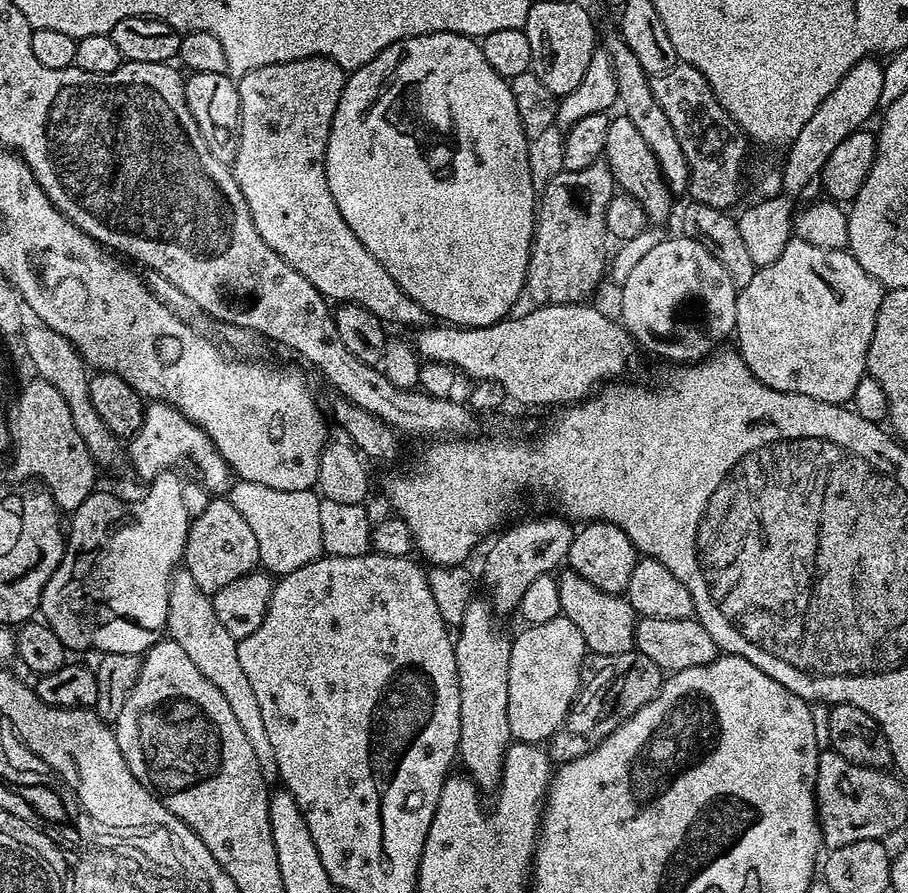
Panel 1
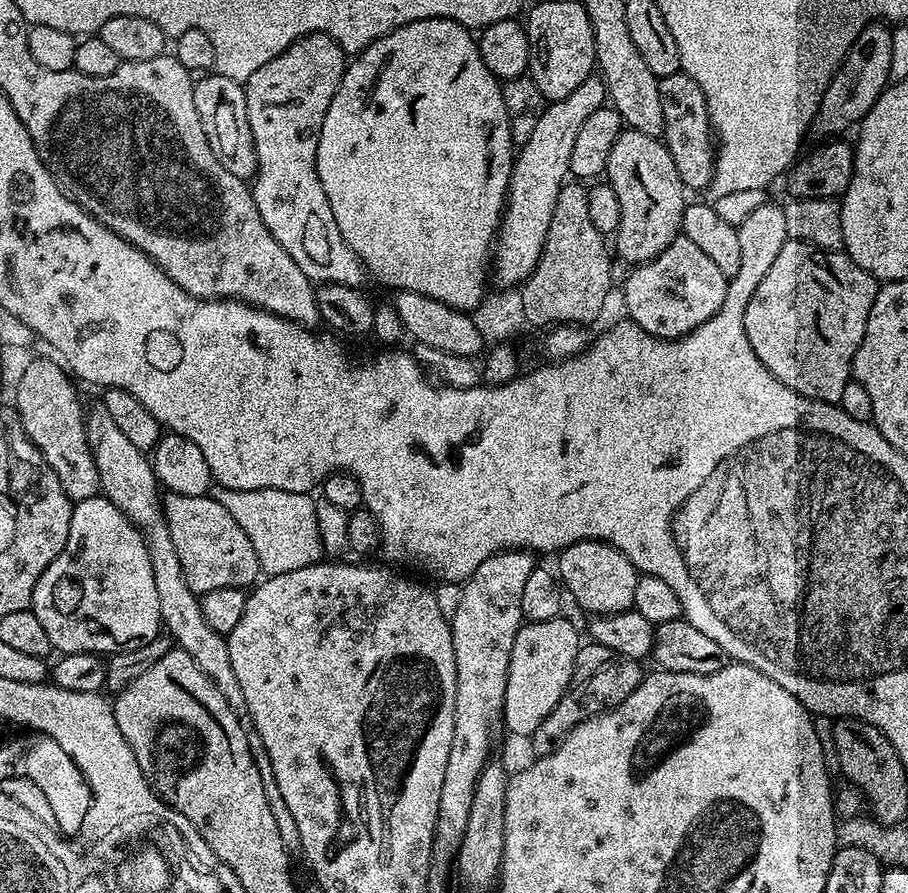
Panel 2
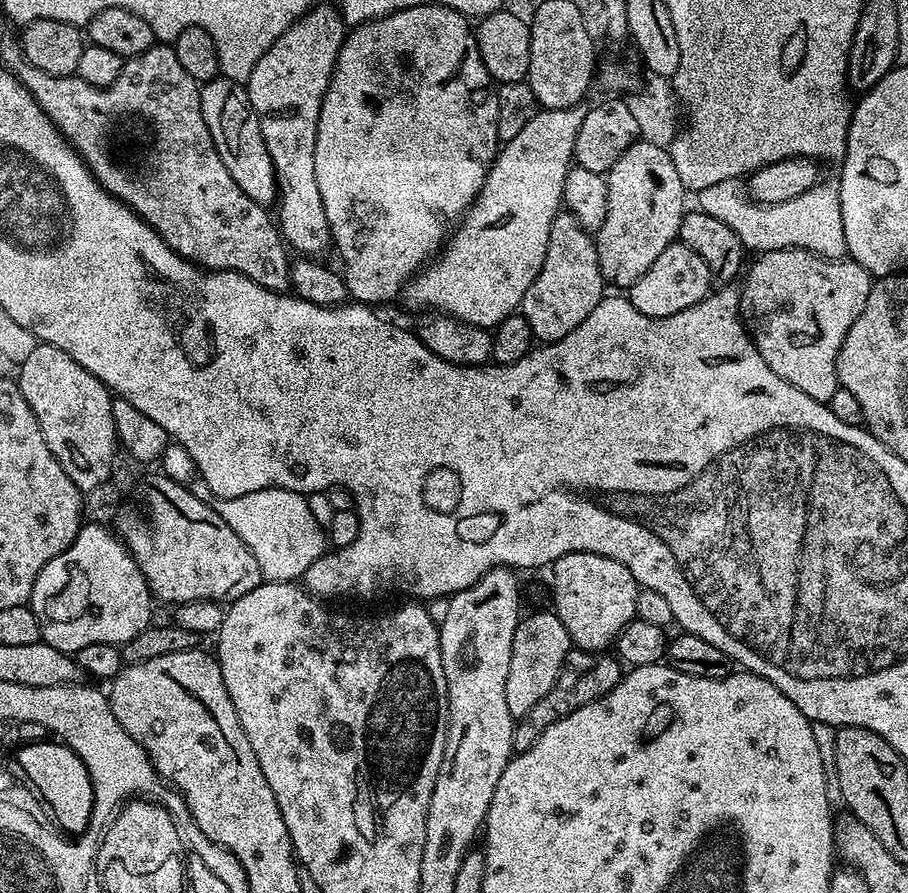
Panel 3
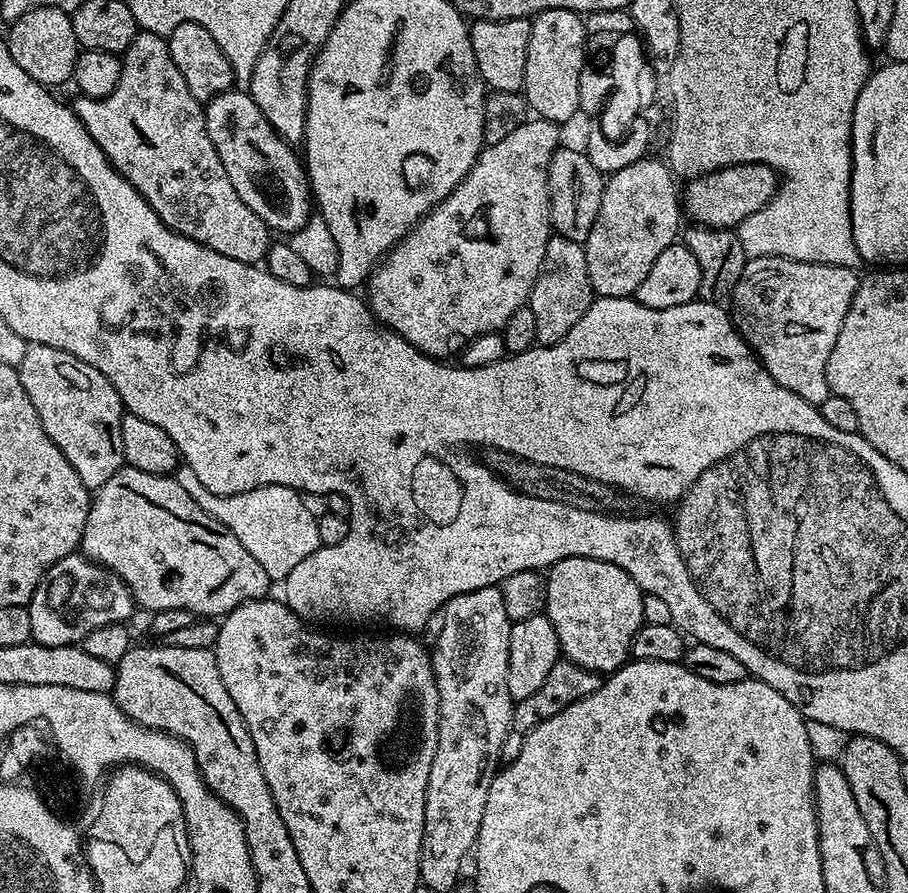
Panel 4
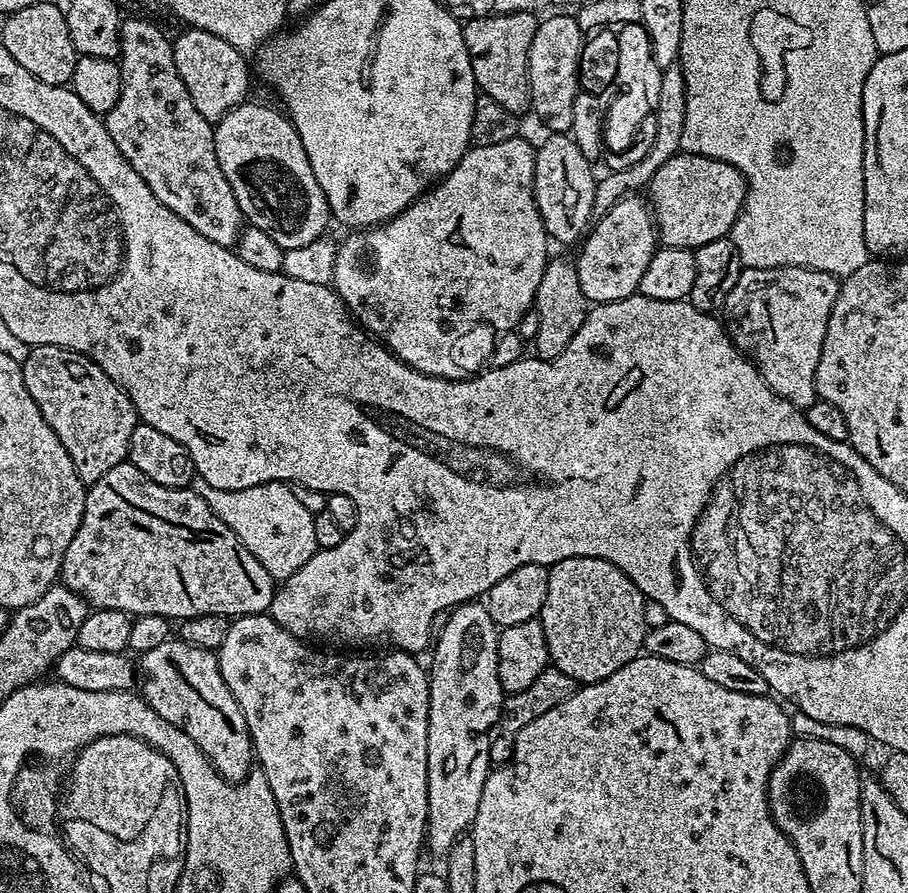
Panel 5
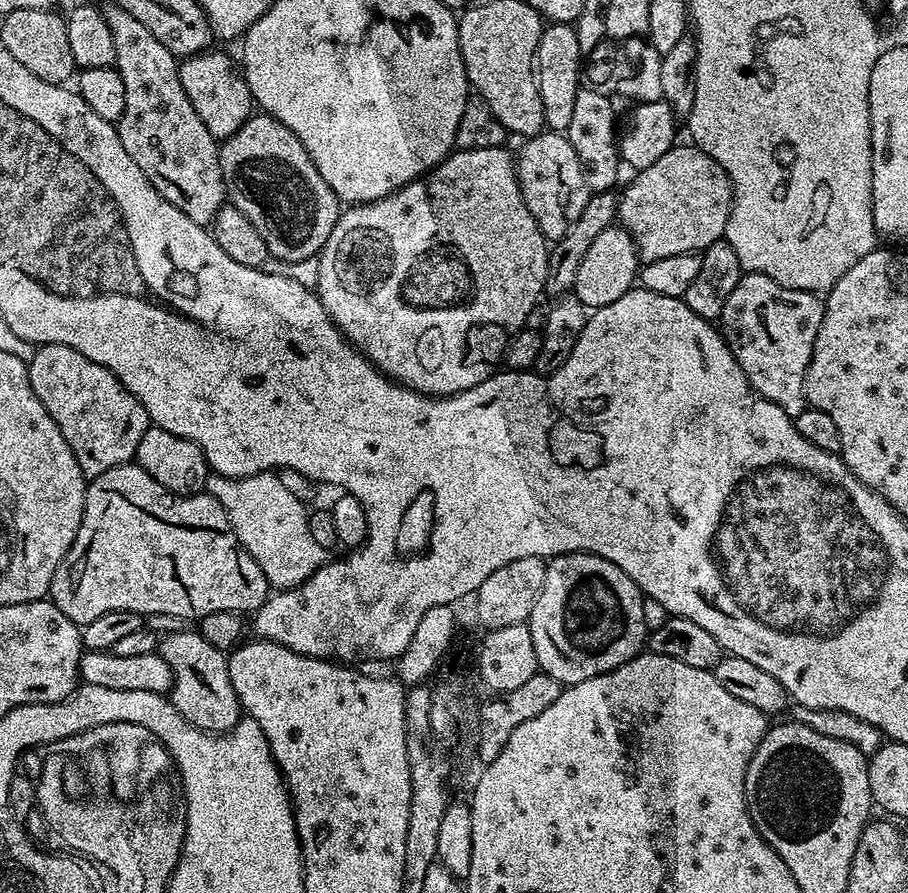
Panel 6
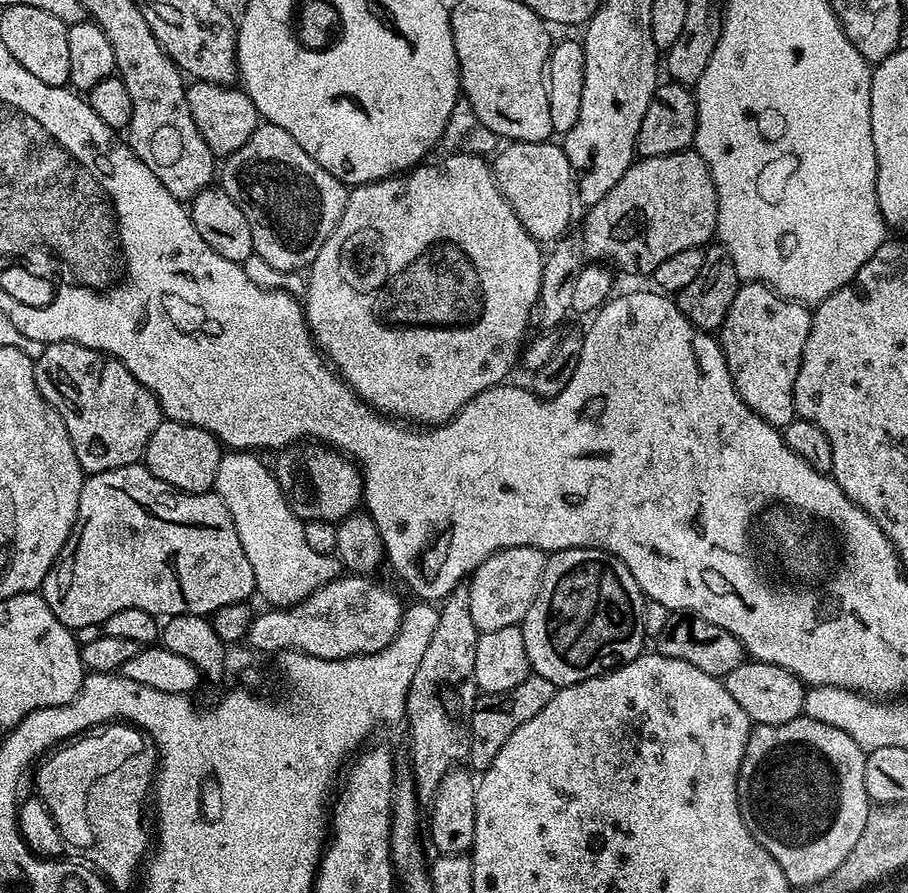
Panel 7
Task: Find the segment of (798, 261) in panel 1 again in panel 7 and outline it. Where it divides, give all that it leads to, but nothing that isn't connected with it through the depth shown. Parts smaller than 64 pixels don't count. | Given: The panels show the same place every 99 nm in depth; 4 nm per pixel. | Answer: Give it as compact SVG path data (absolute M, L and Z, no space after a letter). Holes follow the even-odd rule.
M744 282L741 283L738 294L734 294L734 302L730 304L730 310L718 329L720 349L724 352L726 366L730 370L742 402L746 402L750 410L754 410L766 422L781 430L789 422L797 419L794 406L794 378L798 378L802 350L806 346L811 325L812 312L805 305L779 296L767 284Z

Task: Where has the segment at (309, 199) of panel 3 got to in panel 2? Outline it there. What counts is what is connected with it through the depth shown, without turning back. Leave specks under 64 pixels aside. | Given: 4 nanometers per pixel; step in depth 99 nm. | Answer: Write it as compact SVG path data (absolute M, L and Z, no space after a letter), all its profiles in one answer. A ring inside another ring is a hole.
M312 32L301 40L295 40L287 50L278 54L278 58L274 58L274 62L266 62L266 66L250 74L244 84L246 114L250 118L250 134L254 138L256 151L256 174L250 187L258 214L262 214L262 222L266 222L266 230L270 230L270 234L278 238L278 246L282 246L282 250L286 250L286 254L298 262L298 270L302 270L302 274L320 284L360 288L363 280L366 280L364 265L354 250L346 246L346 238L342 238L342 230L338 230L338 222L334 222L330 198L326 198L326 190L322 190L316 169L322 118L326 118L326 110L330 110L330 102L342 82L345 67L346 54L338 42L321 32Z

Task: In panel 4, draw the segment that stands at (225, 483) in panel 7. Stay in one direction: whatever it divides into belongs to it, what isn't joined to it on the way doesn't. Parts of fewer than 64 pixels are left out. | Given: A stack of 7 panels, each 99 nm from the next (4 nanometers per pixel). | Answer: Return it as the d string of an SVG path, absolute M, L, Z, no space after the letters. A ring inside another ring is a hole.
M181 463L177 467L174 478L202 510L206 510L218 522L222 522L250 550L250 554L258 561L258 566L266 570L269 581L282 582L302 562L302 558L310 558L310 554L317 552L320 547L318 526L314 514L302 506L302 495L294 488L286 486L258 486L254 490L246 490L242 494L210 494L204 483L190 470L190 466Z

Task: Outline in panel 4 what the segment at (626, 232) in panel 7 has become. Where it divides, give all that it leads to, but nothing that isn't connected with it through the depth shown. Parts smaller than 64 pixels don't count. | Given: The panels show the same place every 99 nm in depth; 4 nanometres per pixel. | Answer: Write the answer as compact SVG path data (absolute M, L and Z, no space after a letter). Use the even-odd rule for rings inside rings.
M736 164L689 180L682 188L682 208L689 221L706 228L735 229L750 214L758 214L774 198L778 173L765 164Z

